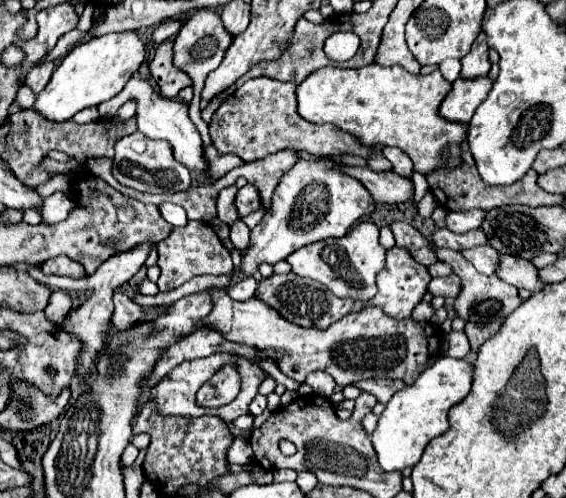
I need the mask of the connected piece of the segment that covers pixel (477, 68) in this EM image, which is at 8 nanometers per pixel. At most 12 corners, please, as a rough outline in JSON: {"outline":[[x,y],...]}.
{"outline":[[478,36],[462,62],[462,78],[490,72],[486,36]]}

